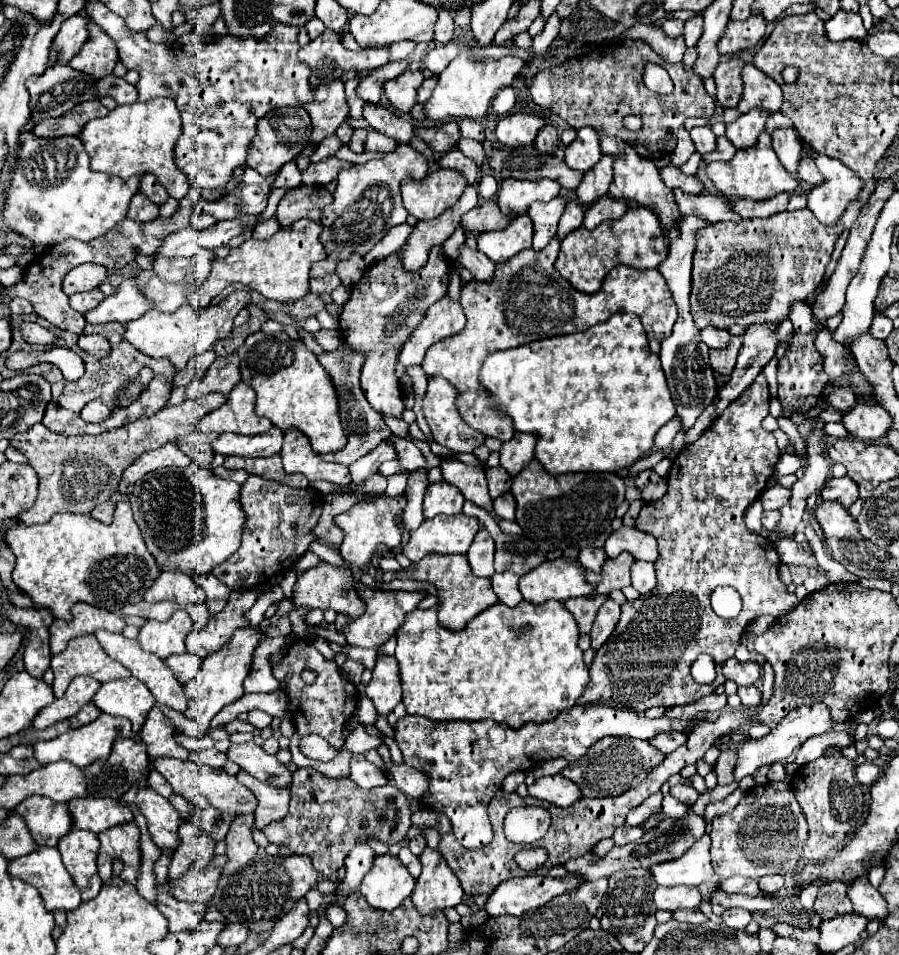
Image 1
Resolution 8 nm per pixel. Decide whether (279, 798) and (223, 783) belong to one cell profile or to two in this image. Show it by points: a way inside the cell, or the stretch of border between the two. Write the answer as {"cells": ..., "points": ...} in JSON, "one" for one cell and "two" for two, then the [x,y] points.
{"cells":"two","points":[[236,777],[242,785],[245,785],[254,793],[255,800],[258,800],[258,806],[255,806],[253,814]]}

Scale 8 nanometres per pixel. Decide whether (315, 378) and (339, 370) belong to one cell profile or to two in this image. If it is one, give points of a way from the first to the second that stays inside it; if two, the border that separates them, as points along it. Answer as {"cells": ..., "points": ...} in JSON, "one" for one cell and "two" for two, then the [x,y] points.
{"cells":"two","points":[[318,356],[325,372],[330,374],[331,380],[334,382],[335,392],[338,394],[339,416],[343,420],[343,427]]}

